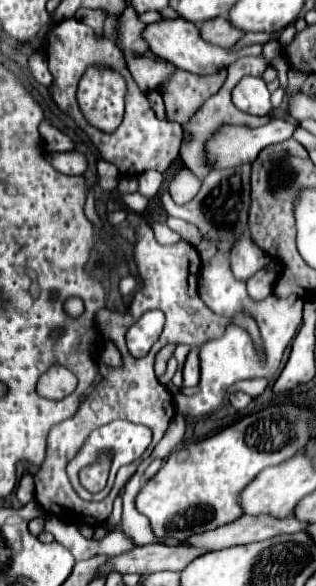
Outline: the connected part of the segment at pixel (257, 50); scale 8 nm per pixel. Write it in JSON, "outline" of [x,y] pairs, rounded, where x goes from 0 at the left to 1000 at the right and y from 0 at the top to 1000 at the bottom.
{"outline":[[[519,31],[519,34],[500,34],[500,38],[462,41],[449,65],[468,75],[468,85],[500,102],[525,102],[570,119],[595,119],[595,123],[620,123],[620,126],[671,126],[671,123],[690,123],[696,116],[722,116],[759,96],[791,96],[791,92],[823,96],[829,92],[829,78],[772,82],[759,92],[728,92],[715,82],[677,82],[677,75],[658,75],[633,65],[627,44],[582,34],[582,31],[551,31],[551,34]]]}

